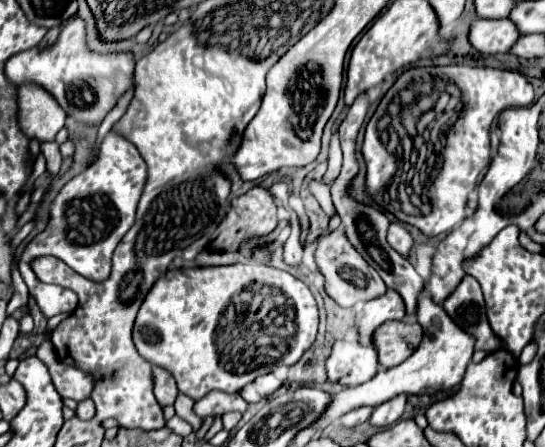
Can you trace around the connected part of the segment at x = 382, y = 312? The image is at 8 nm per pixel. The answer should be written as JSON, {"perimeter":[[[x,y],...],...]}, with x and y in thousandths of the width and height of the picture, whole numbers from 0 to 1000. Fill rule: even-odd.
{"perimeter":[[[712,647],[701,664],[675,673],[668,682],[664,705],[653,714],[653,736],[661,749],[661,767],[664,772],[686,772],[686,740],[719,714],[741,714],[745,705],[745,687],[741,673],[730,655],[723,655],[723,647]]]}

